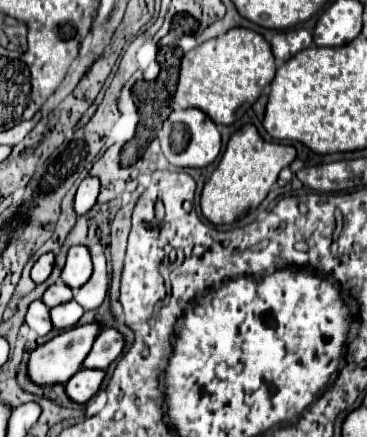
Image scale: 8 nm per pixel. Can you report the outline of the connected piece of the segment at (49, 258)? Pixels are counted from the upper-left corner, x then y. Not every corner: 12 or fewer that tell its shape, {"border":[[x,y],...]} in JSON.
{"border":[[44,253],[32,267],[34,283],[52,273],[54,253]]}

